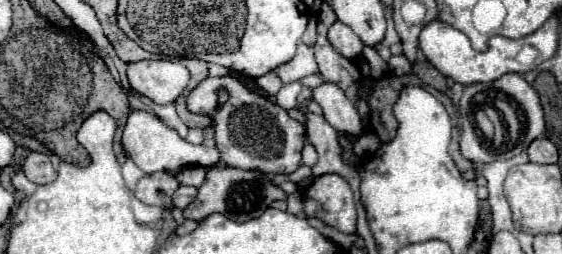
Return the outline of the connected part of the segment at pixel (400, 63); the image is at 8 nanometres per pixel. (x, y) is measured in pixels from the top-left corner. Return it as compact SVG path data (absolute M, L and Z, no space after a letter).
M397 55L397 57L391 57L389 59L389 71L397 77L403 77L403 75L409 75L411 73L411 63L407 61L405 55Z

